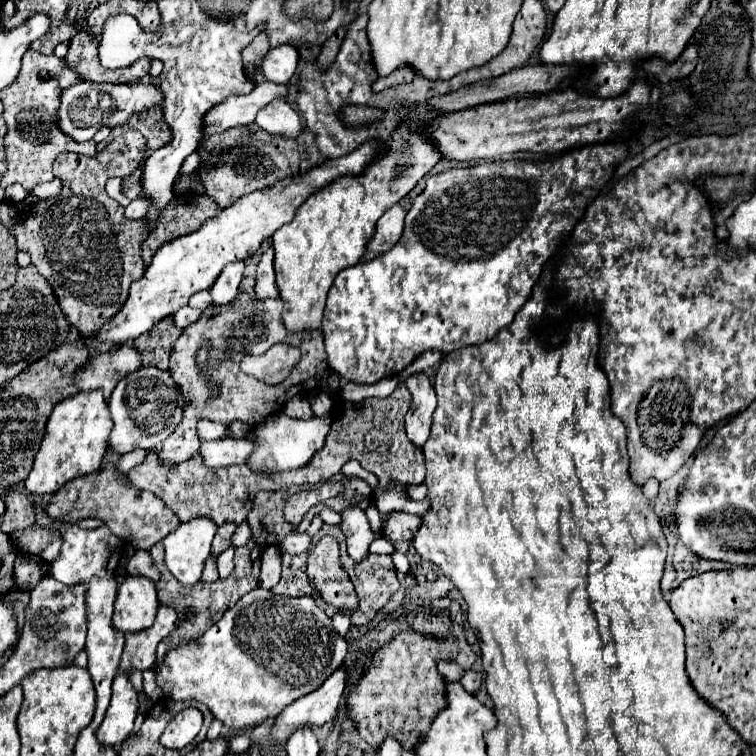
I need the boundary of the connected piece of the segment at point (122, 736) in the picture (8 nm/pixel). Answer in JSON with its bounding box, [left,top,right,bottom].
[97,673,139,745]

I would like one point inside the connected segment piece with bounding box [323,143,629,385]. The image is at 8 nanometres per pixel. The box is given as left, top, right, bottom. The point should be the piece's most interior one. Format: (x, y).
(476, 240)

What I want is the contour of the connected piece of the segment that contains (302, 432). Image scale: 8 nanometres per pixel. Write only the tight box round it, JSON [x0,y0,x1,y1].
[247,413,333,473]

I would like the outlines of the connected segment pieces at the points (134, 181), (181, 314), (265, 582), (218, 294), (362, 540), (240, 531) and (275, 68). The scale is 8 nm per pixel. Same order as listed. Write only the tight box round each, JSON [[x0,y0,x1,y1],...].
[[123,175,139,199],[173,305,201,329],[259,547,281,589],[211,263,245,305],[341,507,375,563],[231,523,251,547],[261,45,299,83]]

